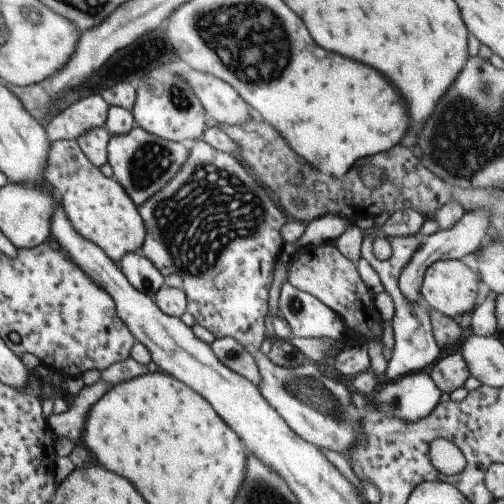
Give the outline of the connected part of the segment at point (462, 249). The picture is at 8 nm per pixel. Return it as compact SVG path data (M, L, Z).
M470 210L470 212L465 212L464 216L452 228L441 229L430 236L423 237L422 246L414 252L410 262L400 272L398 286L400 286L400 292L404 294L404 298L412 304L427 305L421 290L428 267L439 260L461 259L468 254L476 253L485 236L490 232L490 210L488 212L486 210Z

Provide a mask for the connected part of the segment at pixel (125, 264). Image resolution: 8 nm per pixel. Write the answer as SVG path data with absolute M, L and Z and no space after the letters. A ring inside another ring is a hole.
M130 252L120 260L121 271L126 275L128 282L136 290L155 298L156 293L164 286L164 276L140 252Z

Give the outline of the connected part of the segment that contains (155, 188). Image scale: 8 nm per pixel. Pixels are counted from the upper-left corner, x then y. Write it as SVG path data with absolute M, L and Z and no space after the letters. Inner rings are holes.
M135 126L128 134L112 135L107 152L113 177L137 206L162 190L176 176L176 172L184 166L189 155L189 150L182 143L164 140L140 126Z

